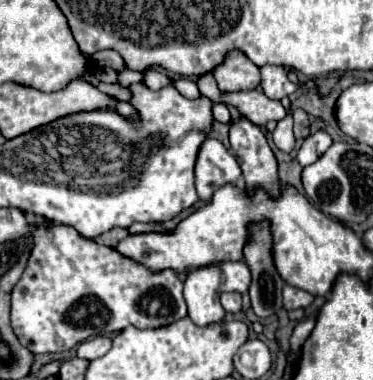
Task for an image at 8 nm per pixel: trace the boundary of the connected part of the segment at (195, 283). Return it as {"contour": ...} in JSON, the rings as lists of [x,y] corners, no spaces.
{"contour":[[[215,262],[207,266],[199,266],[187,272],[185,282],[183,282],[183,296],[187,302],[187,312],[189,318],[197,326],[207,326],[211,322],[221,322],[225,316],[225,310],[219,302],[222,292],[239,292],[241,294],[248,291],[251,283],[251,273],[245,262]]]}

